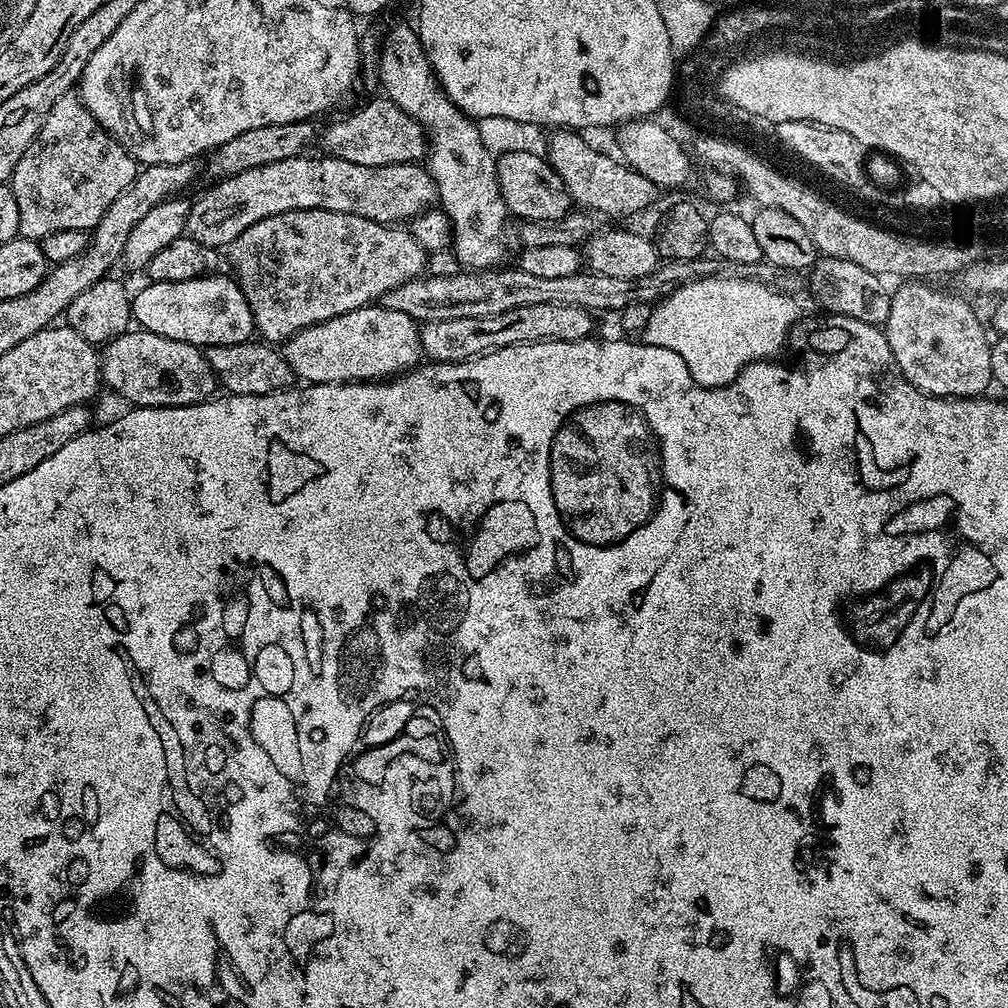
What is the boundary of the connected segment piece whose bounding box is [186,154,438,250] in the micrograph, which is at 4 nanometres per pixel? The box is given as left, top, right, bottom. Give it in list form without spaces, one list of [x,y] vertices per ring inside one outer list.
[[[331,154],[312,155],[286,158],[286,162],[270,162],[270,166],[254,166],[254,170],[242,170],[242,174],[234,174],[225,180],[215,181],[209,192],[204,192],[197,200],[191,201],[187,235],[193,240],[202,242],[202,246],[224,250],[234,242],[234,238],[238,238],[238,234],[242,234],[242,230],[254,226],[254,222],[262,222],[262,218],[270,218],[274,214],[286,214],[290,210],[315,208],[334,210],[346,214],[358,214],[379,224],[396,226],[401,222],[412,221],[418,214],[428,211],[437,203],[436,183],[423,163],[358,166],[354,162],[346,162]]]

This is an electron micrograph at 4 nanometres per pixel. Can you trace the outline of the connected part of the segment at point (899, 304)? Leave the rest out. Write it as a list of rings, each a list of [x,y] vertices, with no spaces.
[[[904,282],[901,284],[904,284],[904,285],[902,285],[900,289],[898,289],[898,290],[895,289],[895,291],[892,292],[892,305],[890,306],[890,314],[886,318],[886,322],[882,325],[882,331],[883,331],[884,337],[886,338],[886,342],[890,346],[890,350],[894,354],[894,362],[898,365],[898,367],[900,367],[900,373],[902,375],[904,375],[905,378],[907,378],[907,380],[909,380],[909,382],[911,384],[913,384],[915,388],[917,388],[918,390],[922,390],[928,396],[951,396],[953,398],[980,398],[980,397],[983,397],[985,395],[985,393],[987,393],[984,391],[986,391],[987,388],[990,386],[993,387],[993,384],[994,384],[994,381],[992,378],[992,367],[990,366],[990,358],[992,357],[993,341],[991,339],[988,340],[989,329],[986,327],[986,324],[985,324],[986,329],[984,329],[984,324],[982,321],[979,320],[978,317],[976,317],[975,310],[972,309],[971,306],[968,305],[967,302],[964,301],[962,297],[955,296],[955,294],[952,292],[943,292],[943,290],[940,288],[931,288],[931,286],[928,285],[931,283],[928,283],[928,282]]]

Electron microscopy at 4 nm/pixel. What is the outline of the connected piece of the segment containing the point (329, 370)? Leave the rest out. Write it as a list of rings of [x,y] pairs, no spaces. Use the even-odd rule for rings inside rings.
[[[369,306],[298,330],[283,341],[282,351],[293,377],[310,384],[351,384],[401,375],[419,365],[420,324],[402,310]]]

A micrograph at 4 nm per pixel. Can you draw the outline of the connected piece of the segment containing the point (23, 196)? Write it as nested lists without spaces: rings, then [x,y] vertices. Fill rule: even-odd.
[[[69,94],[54,102],[50,114],[46,114],[46,122],[42,122],[42,130],[30,142],[26,154],[18,158],[18,166],[14,166],[10,187],[14,199],[18,202],[18,230],[26,240],[45,240],[50,234],[58,234],[58,230],[82,230],[88,232],[95,229],[96,224],[110,210],[114,198],[118,198],[134,182],[138,171],[138,161],[110,135],[105,128],[90,114],[79,98]]]

